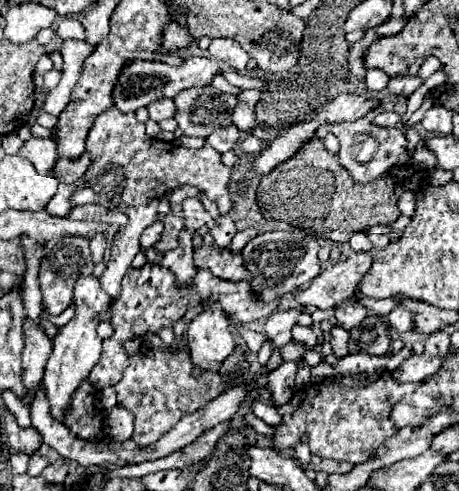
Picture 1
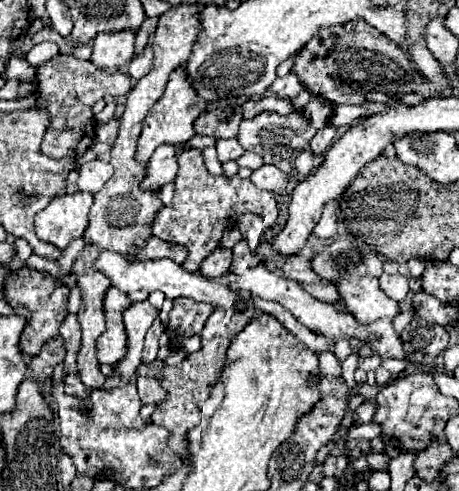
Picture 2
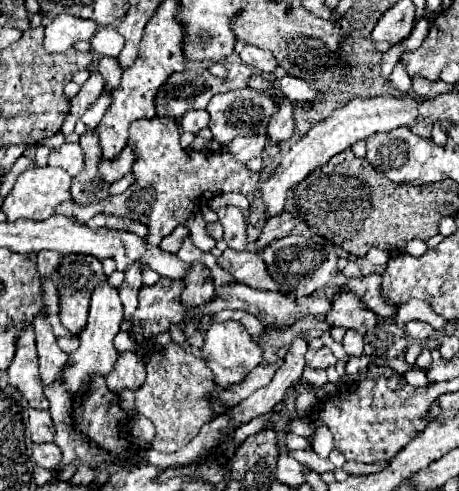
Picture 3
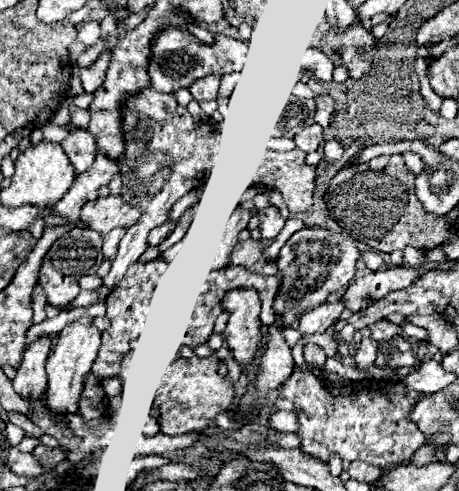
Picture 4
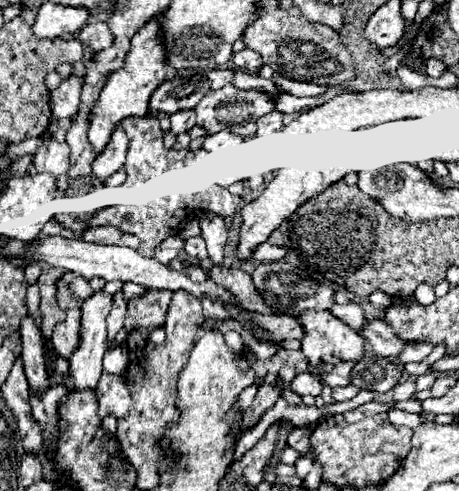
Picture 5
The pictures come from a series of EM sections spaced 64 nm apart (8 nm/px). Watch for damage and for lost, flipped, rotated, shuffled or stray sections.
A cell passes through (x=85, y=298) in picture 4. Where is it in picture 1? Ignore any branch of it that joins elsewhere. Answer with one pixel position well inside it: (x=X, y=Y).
(x=62, y=321)

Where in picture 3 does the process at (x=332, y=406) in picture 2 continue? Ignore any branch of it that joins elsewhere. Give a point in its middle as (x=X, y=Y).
(x=252, y=470)

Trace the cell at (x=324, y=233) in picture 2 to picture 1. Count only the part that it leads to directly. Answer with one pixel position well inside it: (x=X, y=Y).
(x=240, y=240)

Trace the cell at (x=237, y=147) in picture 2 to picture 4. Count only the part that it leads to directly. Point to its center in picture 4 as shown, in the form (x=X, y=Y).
(x=207, y=89)

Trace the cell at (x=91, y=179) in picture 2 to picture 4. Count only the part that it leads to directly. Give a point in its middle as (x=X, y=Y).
(x=82, y=148)

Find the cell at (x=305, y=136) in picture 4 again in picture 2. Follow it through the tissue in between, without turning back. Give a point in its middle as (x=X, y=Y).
(x=268, y=177)

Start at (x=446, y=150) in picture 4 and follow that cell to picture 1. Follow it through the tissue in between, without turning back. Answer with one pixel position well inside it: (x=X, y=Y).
(x=385, y=119)

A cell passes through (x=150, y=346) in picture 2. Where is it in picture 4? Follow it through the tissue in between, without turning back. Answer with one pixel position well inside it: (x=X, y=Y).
(x=168, y=154)

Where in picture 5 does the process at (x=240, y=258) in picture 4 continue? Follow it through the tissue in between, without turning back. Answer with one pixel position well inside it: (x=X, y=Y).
(x=239, y=283)

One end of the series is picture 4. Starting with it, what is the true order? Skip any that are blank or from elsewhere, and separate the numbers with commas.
4, 1, 3, 5, 2

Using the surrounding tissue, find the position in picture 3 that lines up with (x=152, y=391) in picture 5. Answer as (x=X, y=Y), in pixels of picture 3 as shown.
(x=166, y=366)

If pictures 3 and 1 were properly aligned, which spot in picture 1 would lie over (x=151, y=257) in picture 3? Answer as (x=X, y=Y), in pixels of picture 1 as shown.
(x=136, y=247)

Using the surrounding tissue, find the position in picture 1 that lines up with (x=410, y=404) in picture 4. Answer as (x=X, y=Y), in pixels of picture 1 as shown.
(x=382, y=400)

